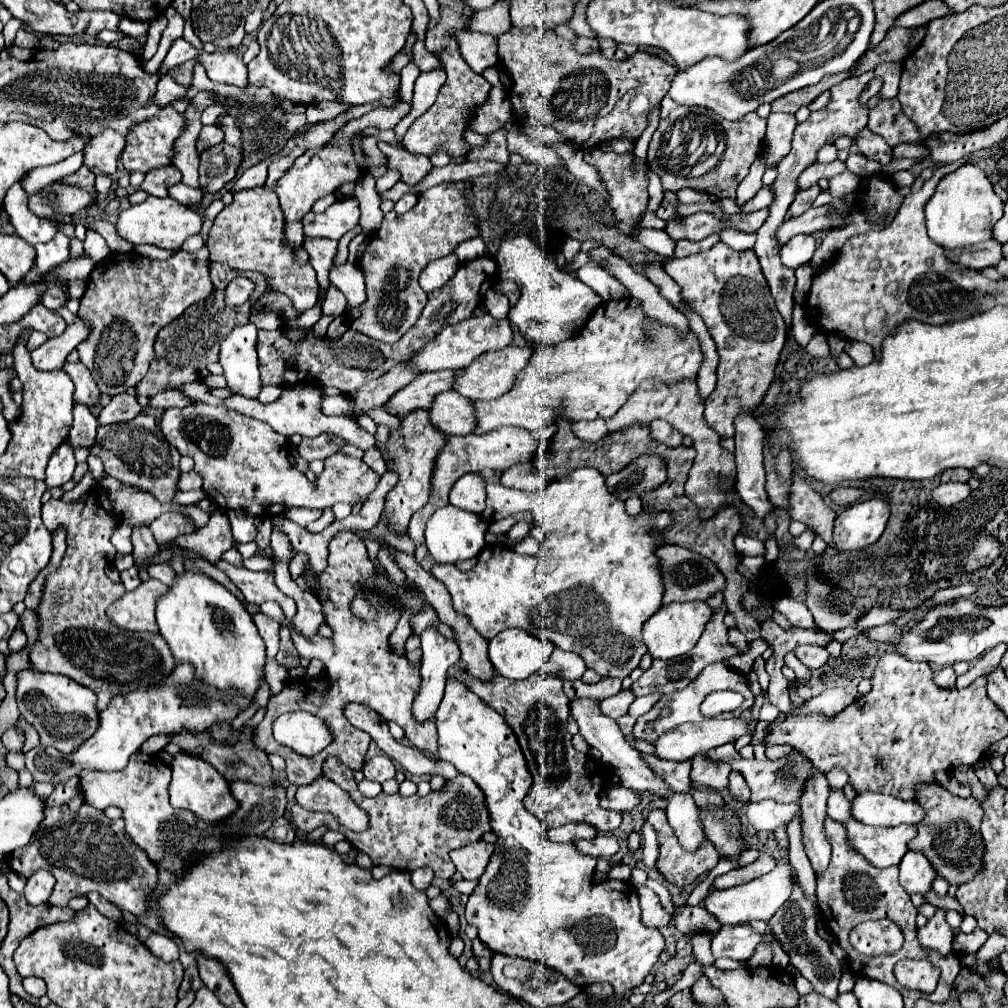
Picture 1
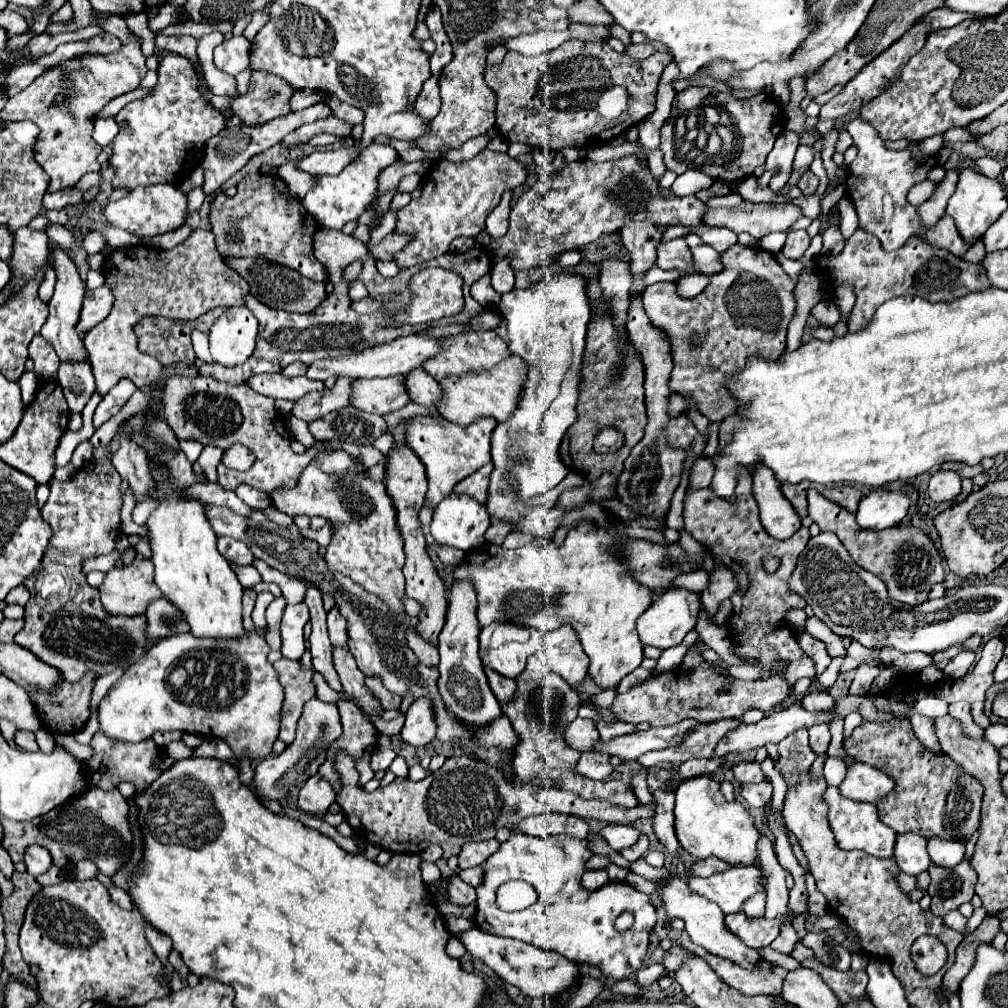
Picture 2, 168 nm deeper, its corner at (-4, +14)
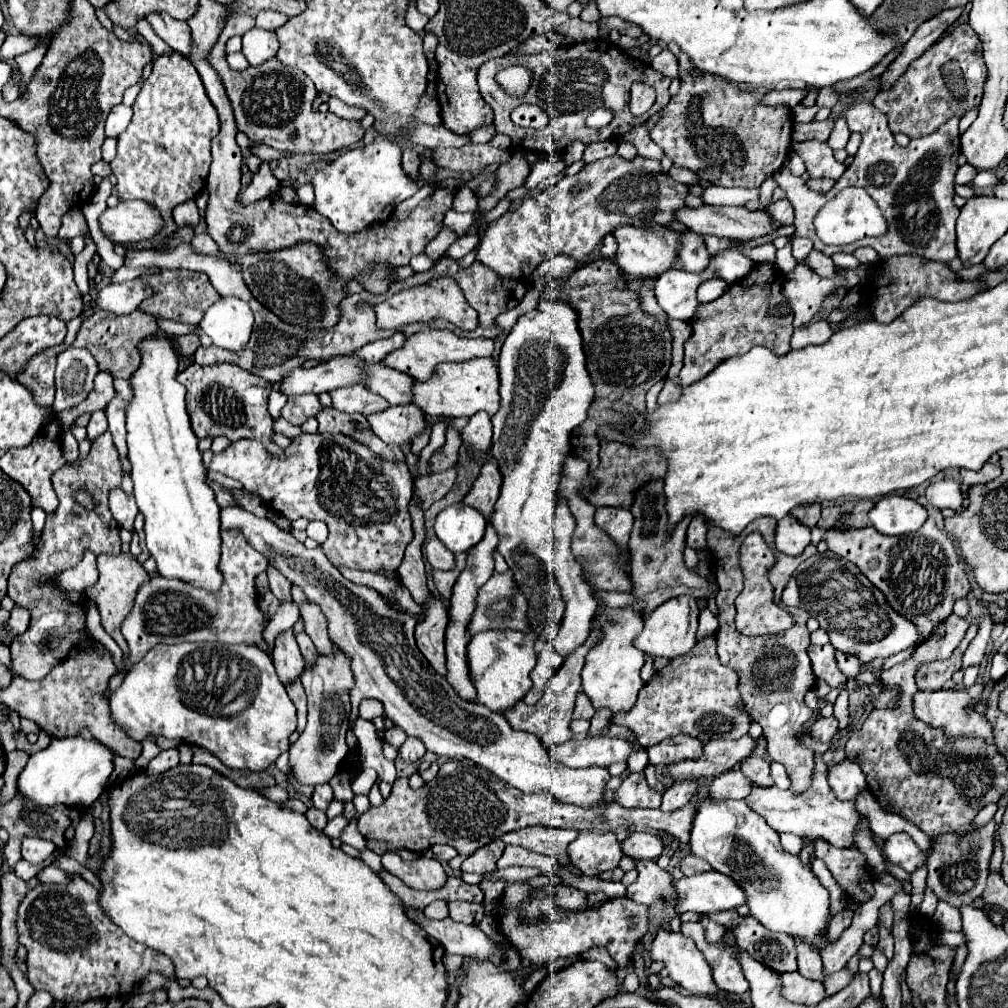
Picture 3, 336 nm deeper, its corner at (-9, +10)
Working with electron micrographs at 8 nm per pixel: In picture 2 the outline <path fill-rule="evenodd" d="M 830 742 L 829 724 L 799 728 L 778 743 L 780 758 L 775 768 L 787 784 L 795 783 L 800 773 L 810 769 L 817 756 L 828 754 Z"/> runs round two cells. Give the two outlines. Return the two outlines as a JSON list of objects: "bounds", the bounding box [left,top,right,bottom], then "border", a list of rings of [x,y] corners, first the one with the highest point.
[{"bounds":[809,724,831,757],"border":[[[816,724],[809,728],[809,744],[818,757],[828,754],[827,751],[830,742],[831,732],[829,730],[829,724]]]},{"bounds":[775,728,817,784],"border":[[[799,728],[793,734],[785,736],[778,743],[780,758],[775,764],[776,770],[787,784],[795,783],[799,774],[810,769],[817,758],[809,744],[809,729]]]}]

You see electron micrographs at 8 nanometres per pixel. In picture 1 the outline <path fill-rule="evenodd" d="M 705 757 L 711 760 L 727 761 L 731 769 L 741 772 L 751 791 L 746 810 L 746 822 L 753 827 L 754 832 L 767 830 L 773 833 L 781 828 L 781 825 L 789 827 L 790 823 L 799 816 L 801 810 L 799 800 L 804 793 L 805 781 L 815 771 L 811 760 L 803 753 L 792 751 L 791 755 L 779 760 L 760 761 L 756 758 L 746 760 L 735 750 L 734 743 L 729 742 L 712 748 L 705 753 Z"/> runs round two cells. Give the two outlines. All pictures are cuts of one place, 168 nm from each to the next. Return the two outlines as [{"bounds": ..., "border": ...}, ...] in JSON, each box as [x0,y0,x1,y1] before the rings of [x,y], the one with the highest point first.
[{"bounds":[705,742,815,803],"border":[[[732,742],[712,748],[708,753],[705,753],[705,757],[711,760],[727,761],[731,769],[741,772],[745,783],[748,784],[749,791],[751,791],[750,801],[756,802],[774,800],[779,803],[799,803],[801,795],[804,793],[805,781],[815,771],[811,760],[806,758],[803,753],[792,751],[791,755],[779,760],[760,761],[756,758],[746,760],[735,750]]]},{"bounds":[746,800,800,832],"border":[[[774,800],[749,801],[746,810],[746,822],[754,832],[775,832],[781,825],[789,827],[800,814],[799,803],[779,803]]]}]

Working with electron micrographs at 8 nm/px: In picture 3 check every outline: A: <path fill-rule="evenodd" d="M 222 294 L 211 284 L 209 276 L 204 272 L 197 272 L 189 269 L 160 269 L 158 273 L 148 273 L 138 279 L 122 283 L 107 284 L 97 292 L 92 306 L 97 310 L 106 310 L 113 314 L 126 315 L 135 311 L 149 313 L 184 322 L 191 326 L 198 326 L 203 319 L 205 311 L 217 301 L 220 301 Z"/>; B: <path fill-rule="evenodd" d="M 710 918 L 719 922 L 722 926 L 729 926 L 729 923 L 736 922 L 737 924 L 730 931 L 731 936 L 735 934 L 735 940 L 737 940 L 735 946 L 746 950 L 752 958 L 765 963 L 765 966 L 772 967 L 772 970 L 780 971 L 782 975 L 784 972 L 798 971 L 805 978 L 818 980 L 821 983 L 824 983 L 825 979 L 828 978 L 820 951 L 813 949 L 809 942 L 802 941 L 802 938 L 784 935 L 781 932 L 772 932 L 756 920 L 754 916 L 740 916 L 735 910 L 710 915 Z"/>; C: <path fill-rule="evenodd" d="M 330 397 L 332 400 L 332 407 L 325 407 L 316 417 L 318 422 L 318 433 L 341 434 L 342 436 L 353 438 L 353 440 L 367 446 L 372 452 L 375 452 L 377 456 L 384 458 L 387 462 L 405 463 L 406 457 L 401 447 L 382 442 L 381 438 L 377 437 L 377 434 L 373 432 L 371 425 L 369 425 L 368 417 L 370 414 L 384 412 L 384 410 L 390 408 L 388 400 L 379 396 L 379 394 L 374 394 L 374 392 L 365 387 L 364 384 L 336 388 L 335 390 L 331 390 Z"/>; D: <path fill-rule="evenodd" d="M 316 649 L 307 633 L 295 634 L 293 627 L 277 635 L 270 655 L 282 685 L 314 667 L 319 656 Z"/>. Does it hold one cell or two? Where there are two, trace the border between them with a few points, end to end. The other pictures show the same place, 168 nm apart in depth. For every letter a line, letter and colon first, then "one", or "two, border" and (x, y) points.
A: two, border (138, 279), (151, 292), (137, 307), (138, 310)
B: two, border (789, 936), (795, 951), (797, 970)
C: two, border (332, 407), (348, 413), (363, 413), (367, 417)
D: two, border (295, 634), (294, 639), (298, 644), (305, 668)

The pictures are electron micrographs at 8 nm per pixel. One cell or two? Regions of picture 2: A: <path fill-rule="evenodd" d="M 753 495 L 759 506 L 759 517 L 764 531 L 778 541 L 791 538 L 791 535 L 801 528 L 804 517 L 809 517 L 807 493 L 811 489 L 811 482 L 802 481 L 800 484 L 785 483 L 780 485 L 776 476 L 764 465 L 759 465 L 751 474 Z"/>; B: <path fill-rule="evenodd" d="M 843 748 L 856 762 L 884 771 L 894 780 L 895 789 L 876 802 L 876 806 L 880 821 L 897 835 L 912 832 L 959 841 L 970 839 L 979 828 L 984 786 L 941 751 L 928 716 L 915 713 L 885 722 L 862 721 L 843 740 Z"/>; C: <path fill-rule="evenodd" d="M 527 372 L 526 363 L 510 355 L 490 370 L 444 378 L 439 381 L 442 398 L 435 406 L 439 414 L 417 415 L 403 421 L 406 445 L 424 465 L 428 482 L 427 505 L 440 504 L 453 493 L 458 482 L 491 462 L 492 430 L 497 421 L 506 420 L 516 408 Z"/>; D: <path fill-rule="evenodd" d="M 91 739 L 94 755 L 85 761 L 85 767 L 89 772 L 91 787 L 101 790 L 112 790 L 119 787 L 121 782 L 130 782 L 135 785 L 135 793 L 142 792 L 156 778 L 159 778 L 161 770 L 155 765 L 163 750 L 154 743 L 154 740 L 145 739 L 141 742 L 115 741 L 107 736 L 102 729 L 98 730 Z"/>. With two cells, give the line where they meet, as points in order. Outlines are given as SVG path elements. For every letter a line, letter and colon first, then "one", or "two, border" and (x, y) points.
A: two, border (781, 485), (781, 493), (802, 519)
B: two, border (908, 716), (910, 725), (920, 743), (926, 749), (941, 752)
C: two, border (438, 414), (462, 425), (481, 416), (492, 417), (496, 421)
D: one

